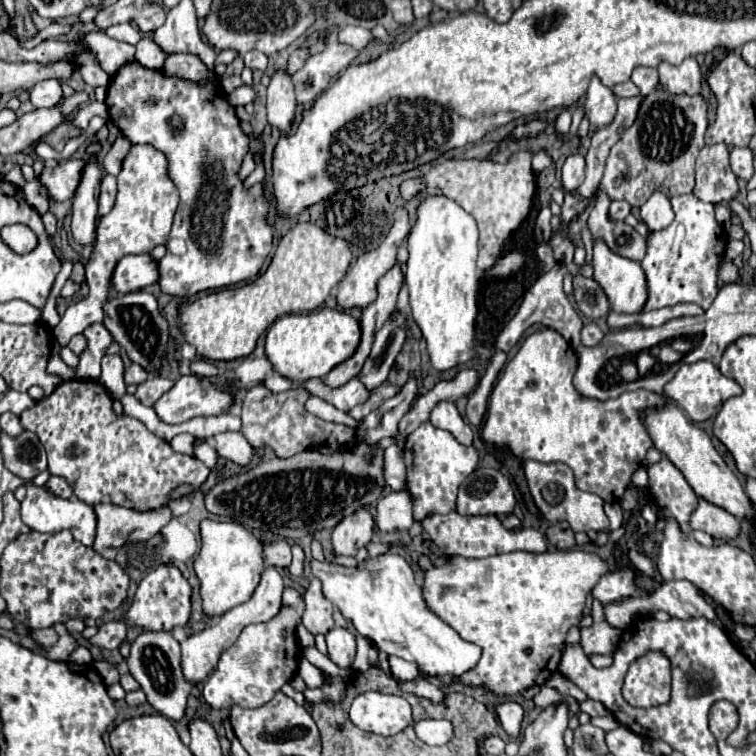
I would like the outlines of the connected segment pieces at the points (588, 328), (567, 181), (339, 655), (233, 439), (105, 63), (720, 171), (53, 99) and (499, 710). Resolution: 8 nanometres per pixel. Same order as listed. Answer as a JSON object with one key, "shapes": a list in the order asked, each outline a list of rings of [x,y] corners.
{"shapes":[[[[591,321],[591,323],[583,325],[583,329],[581,329],[581,343],[583,345],[591,347],[591,345],[597,345],[601,339],[603,339],[603,331],[599,329],[597,323]]],[[[575,153],[567,157],[561,173],[561,185],[565,193],[573,193],[581,183],[583,183],[583,169],[585,169],[585,159],[583,155]]],[[[333,627],[325,639],[329,647],[329,659],[339,667],[351,667],[355,657],[355,635],[349,629]]],[[[231,431],[219,433],[215,437],[215,447],[221,457],[239,465],[247,465],[253,457],[253,447],[241,433],[231,433]]],[[[93,31],[89,35],[83,37],[87,49],[91,49],[95,53],[95,57],[99,57],[101,67],[113,75],[117,73],[117,69],[129,61],[133,61],[135,55],[135,47],[127,45],[123,41],[115,41],[111,37],[107,37],[103,31]]],[[[723,143],[707,145],[697,157],[695,197],[707,203],[727,203],[737,197],[737,177],[729,167],[729,149]]],[[[45,79],[45,81],[39,81],[31,91],[29,91],[29,101],[37,107],[37,109],[43,109],[43,107],[51,107],[51,105],[57,105],[63,97],[63,91],[61,91],[61,83],[57,79]]],[[[499,701],[493,705],[493,713],[497,715],[499,723],[503,725],[503,731],[507,735],[511,735],[513,739],[519,739],[521,735],[521,723],[523,723],[523,717],[525,717],[525,711],[523,707],[517,703],[517,701]]]]}

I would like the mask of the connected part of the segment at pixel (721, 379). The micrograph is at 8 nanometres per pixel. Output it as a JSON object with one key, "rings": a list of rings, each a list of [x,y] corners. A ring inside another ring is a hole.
{"rings":[[[697,361],[691,365],[681,365],[681,369],[675,373],[675,377],[665,385],[663,395],[673,399],[675,403],[679,403],[683,407],[683,411],[695,421],[707,421],[711,417],[715,417],[723,405],[723,401],[727,401],[729,397],[735,397],[741,393],[741,387],[719,373],[719,369],[711,363],[711,361]]]}

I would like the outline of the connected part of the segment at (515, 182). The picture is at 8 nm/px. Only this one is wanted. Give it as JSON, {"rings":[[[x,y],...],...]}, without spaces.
{"rings":[[[521,151],[511,157],[507,165],[499,165],[489,159],[469,159],[469,161],[443,161],[431,167],[427,173],[405,179],[399,185],[399,193],[405,201],[423,193],[423,187],[435,187],[441,195],[453,199],[469,215],[475,217],[479,227],[479,259],[477,267],[481,271],[489,269],[503,251],[505,239],[523,223],[529,215],[531,199],[535,193],[535,173],[531,169],[531,153]]]}

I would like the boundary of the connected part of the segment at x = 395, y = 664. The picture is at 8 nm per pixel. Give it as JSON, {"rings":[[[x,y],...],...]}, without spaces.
{"rings":[[[389,657],[389,663],[391,663],[391,671],[397,679],[401,681],[411,681],[411,679],[417,679],[421,677],[421,673],[415,669],[415,665],[411,665],[409,661],[403,661],[399,657]]]}

